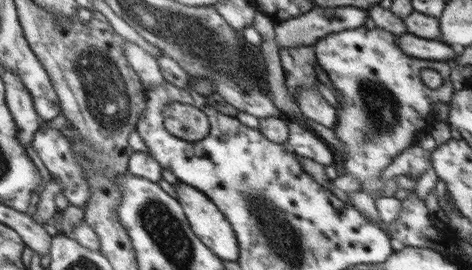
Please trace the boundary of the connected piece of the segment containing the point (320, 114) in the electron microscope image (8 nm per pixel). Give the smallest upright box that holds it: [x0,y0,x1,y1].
[295,87,337,130]

